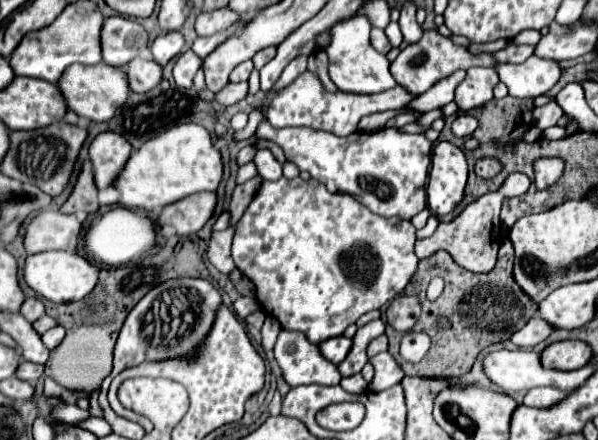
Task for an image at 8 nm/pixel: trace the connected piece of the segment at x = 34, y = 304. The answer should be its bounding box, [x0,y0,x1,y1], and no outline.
[20,298,46,322]

